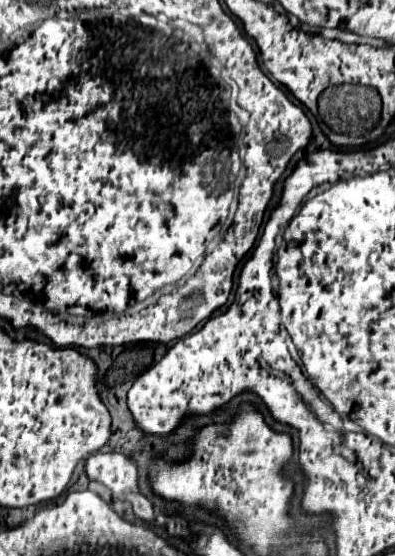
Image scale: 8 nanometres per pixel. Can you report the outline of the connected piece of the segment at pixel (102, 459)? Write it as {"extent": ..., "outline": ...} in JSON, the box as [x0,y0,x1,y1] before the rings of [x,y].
{"extent":[87,453,154,522],"outline":[[[95,453],[87,459],[87,475],[107,485],[115,497],[132,506],[136,517],[150,522],[154,518],[153,503],[139,491],[137,463],[125,453]]]}

